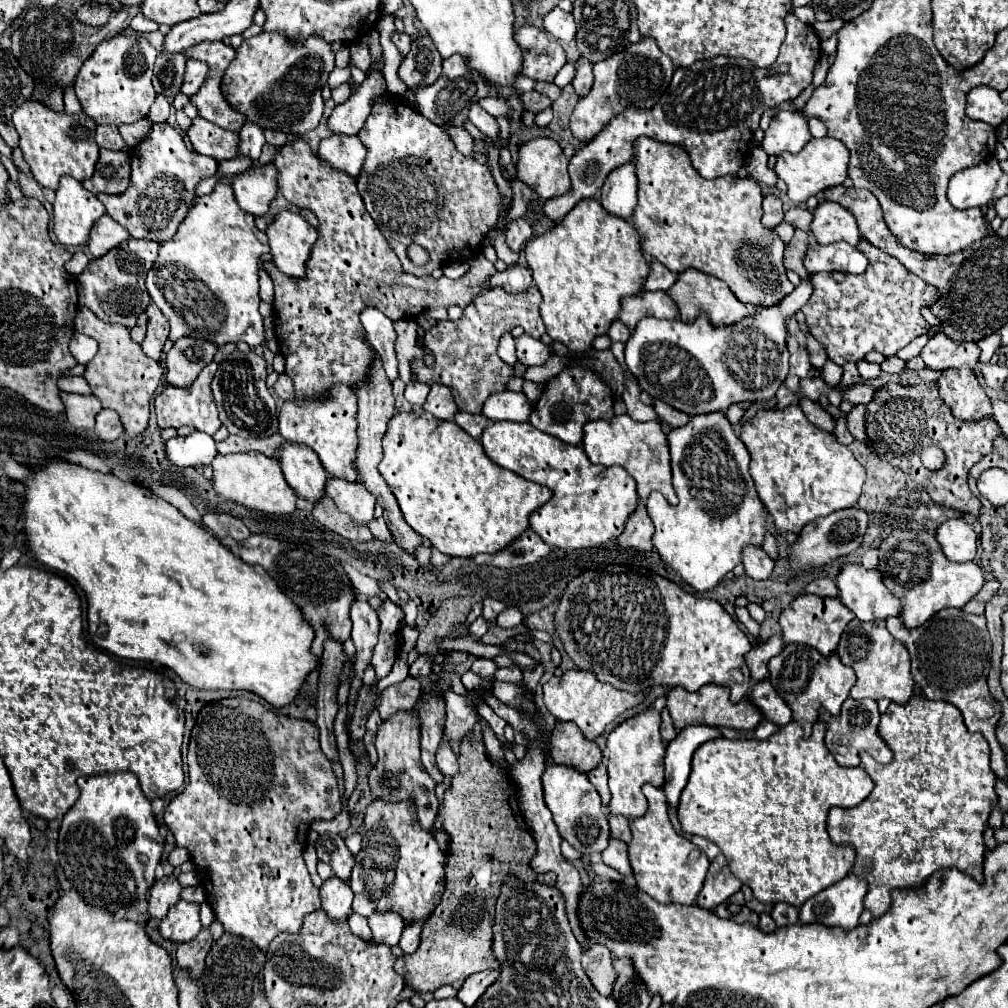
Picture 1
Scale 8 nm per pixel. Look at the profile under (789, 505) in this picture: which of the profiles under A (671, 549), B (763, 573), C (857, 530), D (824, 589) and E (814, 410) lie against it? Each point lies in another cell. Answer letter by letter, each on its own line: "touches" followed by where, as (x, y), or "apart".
A: touches (750, 474)
B: apart
C: touches (826, 515)
D: apart
E: touches (811, 422)

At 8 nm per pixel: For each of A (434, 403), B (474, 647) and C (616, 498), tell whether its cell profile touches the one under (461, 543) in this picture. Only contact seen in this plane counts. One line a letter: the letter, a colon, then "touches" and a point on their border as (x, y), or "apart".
A: touches (435, 416)
B: apart
C: touches (521, 477)

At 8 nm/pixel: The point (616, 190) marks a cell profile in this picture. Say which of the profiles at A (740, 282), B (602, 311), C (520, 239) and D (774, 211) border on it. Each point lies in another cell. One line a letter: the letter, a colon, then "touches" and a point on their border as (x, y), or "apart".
A: touches (636, 189)
B: touches (611, 213)
C: apart
D: apart

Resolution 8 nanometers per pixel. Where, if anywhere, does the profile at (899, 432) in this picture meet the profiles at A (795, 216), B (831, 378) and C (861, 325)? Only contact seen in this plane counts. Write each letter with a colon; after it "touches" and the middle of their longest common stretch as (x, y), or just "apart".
A: apart
B: apart
C: apart

